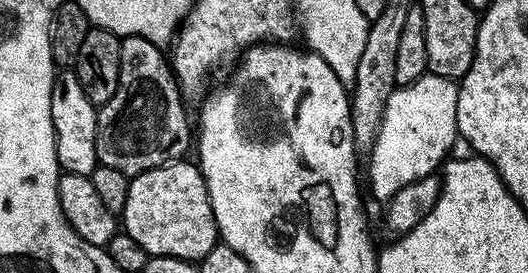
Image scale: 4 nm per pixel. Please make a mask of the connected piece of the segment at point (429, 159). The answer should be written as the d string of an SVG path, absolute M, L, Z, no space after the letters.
M426 71L415 83L394 88L385 104L373 148L367 154L370 171L377 177L382 176L381 189L385 195L432 174L433 168L444 159L449 141L458 140L457 87L454 78Z

